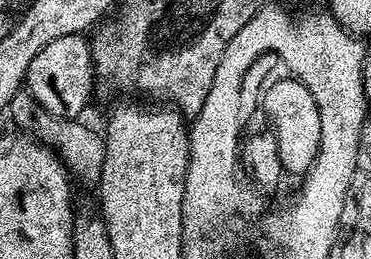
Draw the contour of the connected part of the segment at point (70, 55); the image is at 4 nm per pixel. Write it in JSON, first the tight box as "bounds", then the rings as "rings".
{"bounds":[26,33,97,119],"rings":[[[80,33],[53,39],[45,48],[41,48],[41,52],[37,53],[28,66],[26,89],[30,90],[50,114],[58,118],[78,119],[82,115],[79,113],[91,102],[97,75],[93,61],[93,46],[88,39],[86,42],[85,38]]]}

